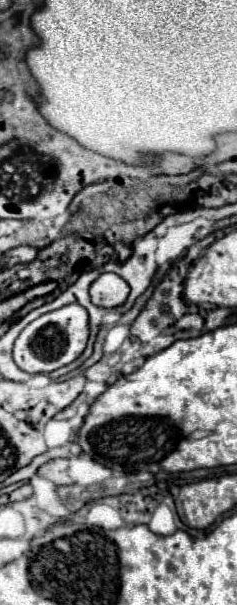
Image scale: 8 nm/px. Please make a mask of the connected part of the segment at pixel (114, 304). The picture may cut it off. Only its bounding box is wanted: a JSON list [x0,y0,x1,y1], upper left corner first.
[90,274,128,308]

